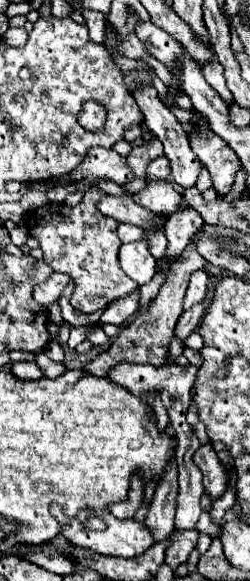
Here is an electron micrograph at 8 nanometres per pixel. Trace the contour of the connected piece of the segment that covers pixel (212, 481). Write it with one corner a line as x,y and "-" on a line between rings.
207,439
207,443
203,443
199,447
199,451
195,451
193,461
203,473
203,489
205,489
205,493
211,497
211,501
221,499
223,493
227,491
227,469
219,461
211,439

